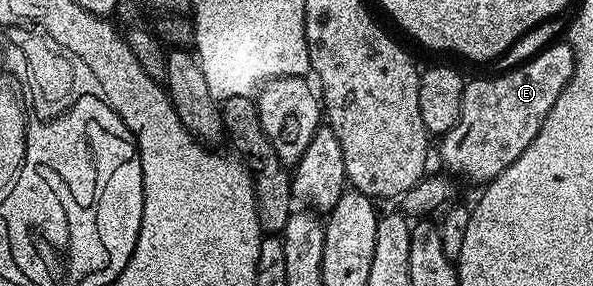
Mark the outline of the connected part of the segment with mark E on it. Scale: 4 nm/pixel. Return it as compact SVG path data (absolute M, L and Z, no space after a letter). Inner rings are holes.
M562 44L549 46L532 61L500 77L479 77L464 84L461 115L451 130L442 134L439 145L439 157L447 164L448 174L463 176L467 181L492 181L533 143L541 123L545 123L553 103L557 103L557 95L561 95L575 70L570 44Z

